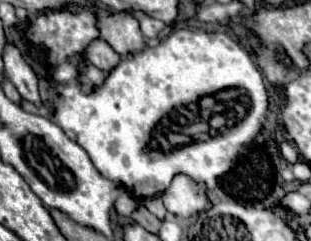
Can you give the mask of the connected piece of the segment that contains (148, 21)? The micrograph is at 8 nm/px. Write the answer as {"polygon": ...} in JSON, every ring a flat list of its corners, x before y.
{"polygon":[[144,16,140,20,140,30,146,38,158,38,158,34,164,30,164,22,160,22,156,18,150,18,150,16]]}

